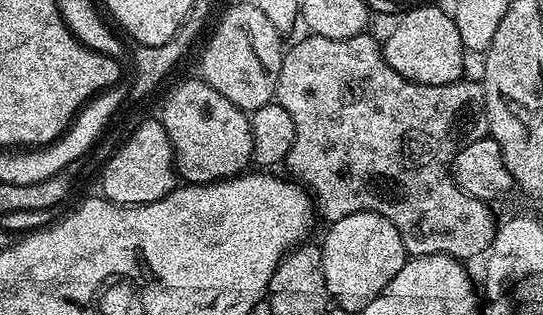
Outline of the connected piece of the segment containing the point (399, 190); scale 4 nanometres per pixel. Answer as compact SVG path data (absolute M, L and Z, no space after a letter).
M306 34L299 44L294 44L285 49L280 62L280 78L276 78L276 90L274 100L288 110L288 115L292 118L292 126L296 126L296 138L292 142L292 150L288 150L284 161L284 168L287 168L289 175L297 183L301 184L310 193L319 217L322 216L326 222L333 222L340 218L348 218L348 214L357 212L371 212L380 214L400 230L400 238L404 242L407 253L410 256L431 256L440 254L441 256L452 256L455 260L463 262L469 261L469 256L481 257L489 249L494 240L496 231L496 219L489 203L485 200L477 200L459 190L452 175L452 165L456 154L464 146L468 146L477 140L487 139L490 127L488 126L488 114L486 113L486 103L484 102L484 90L477 79L469 80L463 78L457 80L455 84L445 84L444 86L428 86L418 84L414 80L404 78L388 66L388 62L382 53L382 45L376 39L373 40L369 34L361 34L354 37L332 38Z

